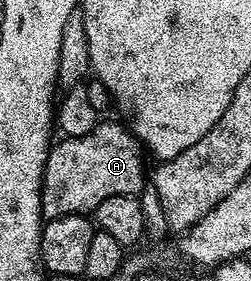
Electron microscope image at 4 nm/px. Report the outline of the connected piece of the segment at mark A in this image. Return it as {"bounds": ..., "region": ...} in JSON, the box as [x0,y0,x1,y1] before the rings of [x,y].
{"bounds":[41,122,145,221],"region":[[[100,122],[89,134],[69,136],[52,143],[47,151],[41,190],[41,210],[44,221],[65,214],[85,216],[94,213],[105,198],[117,194],[139,196],[145,185],[143,156],[145,149],[131,129],[119,124]]]}

